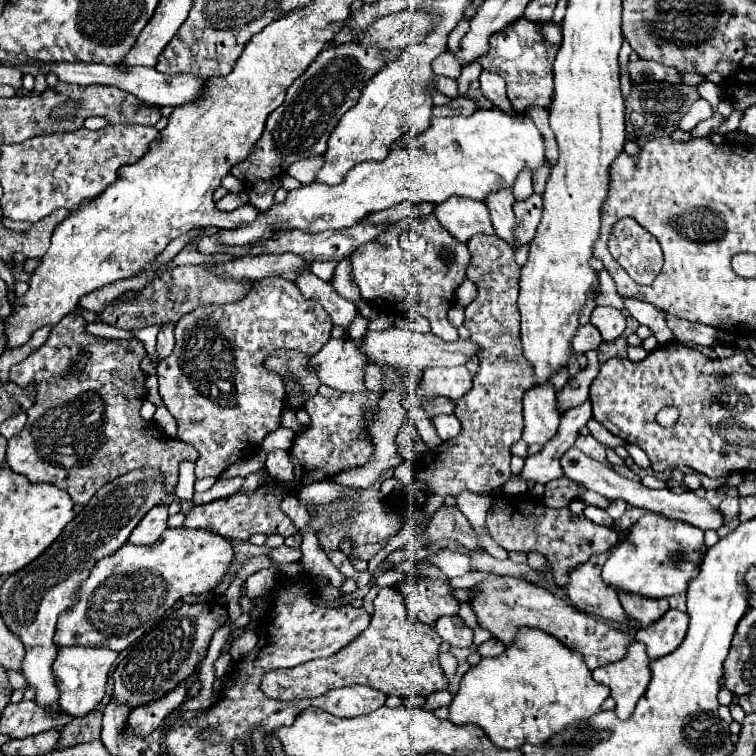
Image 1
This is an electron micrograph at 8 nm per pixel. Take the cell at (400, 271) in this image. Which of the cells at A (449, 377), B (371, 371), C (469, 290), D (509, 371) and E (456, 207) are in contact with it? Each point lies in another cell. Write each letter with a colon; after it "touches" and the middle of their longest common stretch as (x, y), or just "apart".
A: apart
B: apart
C: touches (457, 288)
D: touches (468, 263)
E: touches (447, 229)

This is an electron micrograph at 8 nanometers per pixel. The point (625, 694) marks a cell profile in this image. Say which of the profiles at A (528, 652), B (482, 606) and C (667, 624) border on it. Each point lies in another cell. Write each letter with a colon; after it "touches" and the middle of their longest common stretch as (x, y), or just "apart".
A: touches (601, 683)
B: touches (614, 661)
C: touches (644, 648)

